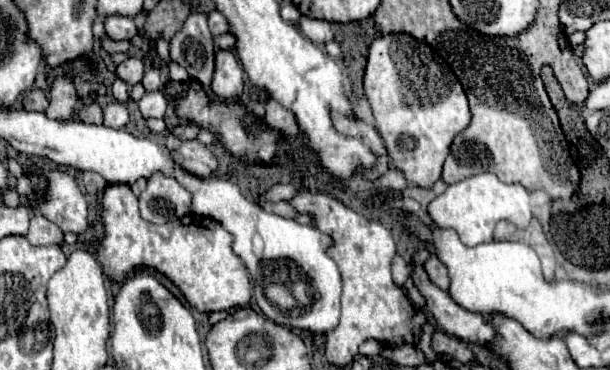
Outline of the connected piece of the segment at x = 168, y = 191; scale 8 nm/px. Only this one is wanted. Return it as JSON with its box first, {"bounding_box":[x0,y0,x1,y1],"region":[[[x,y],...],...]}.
{"bounding_box":[140,172,192,224],"region":[[[162,172],[148,178],[146,190],[140,194],[140,214],[152,224],[166,224],[190,212],[192,194],[176,180]]]}

